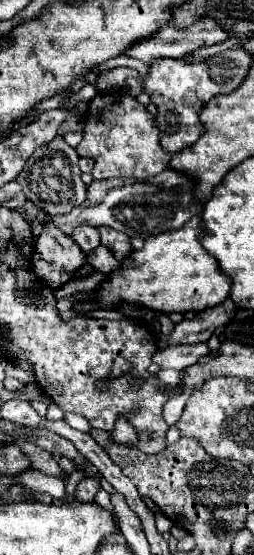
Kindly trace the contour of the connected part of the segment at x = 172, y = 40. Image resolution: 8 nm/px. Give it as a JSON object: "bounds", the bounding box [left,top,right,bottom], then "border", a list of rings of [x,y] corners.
{"bounds":[124,20,230,66],"border":[[[200,20],[186,30],[176,30],[170,24],[166,24],[160,28],[160,32],[152,34],[152,38],[138,40],[132,48],[126,48],[124,56],[136,58],[150,66],[156,58],[180,58],[182,54],[188,54],[202,46],[218,44],[228,36],[230,34],[216,20]]]}

